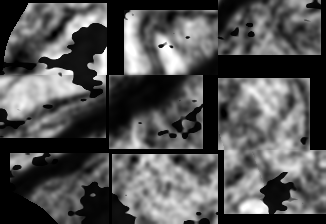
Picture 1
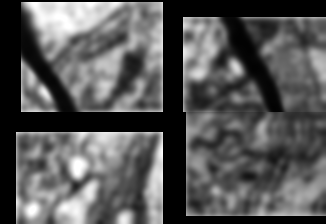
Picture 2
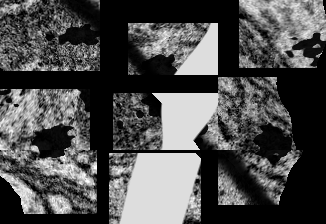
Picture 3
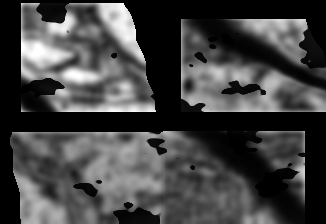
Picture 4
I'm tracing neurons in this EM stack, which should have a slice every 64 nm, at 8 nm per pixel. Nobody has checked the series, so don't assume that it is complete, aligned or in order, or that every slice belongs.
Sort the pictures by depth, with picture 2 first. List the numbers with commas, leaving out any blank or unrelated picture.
2, 3, 4, 1

